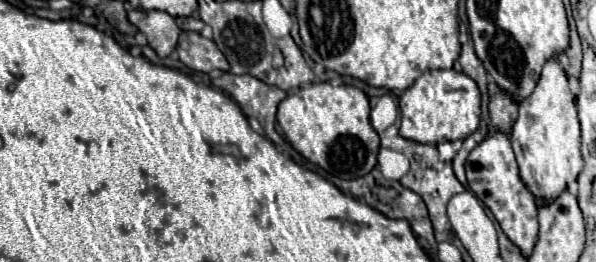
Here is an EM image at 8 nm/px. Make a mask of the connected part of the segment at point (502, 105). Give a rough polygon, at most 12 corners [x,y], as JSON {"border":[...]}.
{"border":[[488,84],[492,128],[510,134],[516,102]]}

